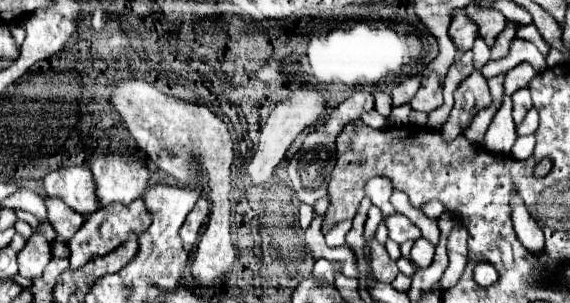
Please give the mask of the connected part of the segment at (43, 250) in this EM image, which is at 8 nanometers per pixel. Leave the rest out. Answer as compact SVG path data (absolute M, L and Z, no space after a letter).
M34 232L32 238L26 242L26 246L18 252L18 268L20 276L24 278L38 278L46 264L50 262L50 244L48 238L42 232Z

